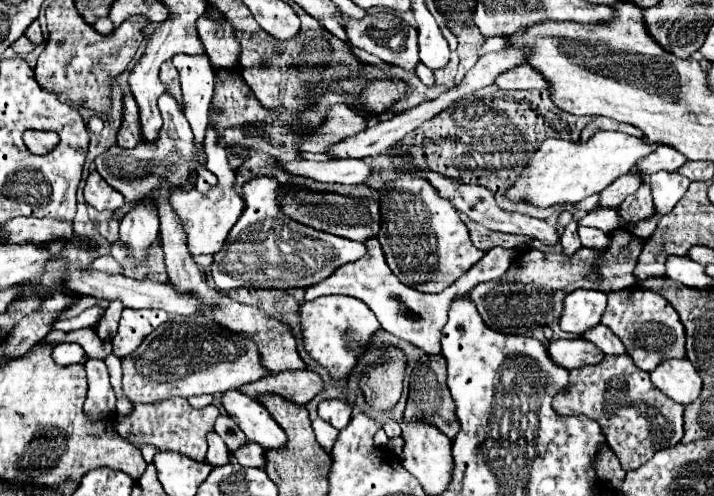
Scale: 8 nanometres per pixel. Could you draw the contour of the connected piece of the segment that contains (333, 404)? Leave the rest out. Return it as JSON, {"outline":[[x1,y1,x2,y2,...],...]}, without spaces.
{"outline":[[325,399,319,403,319,417,331,423,335,429,347,427,347,423,351,421,351,413,353,405,343,399]]}

